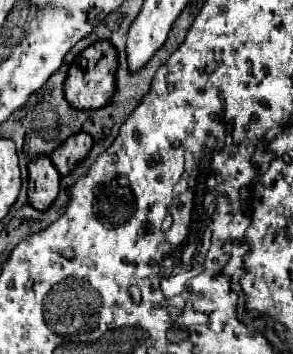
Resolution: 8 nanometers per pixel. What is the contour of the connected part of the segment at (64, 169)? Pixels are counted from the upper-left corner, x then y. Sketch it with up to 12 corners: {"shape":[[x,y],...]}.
{"shape":[[78,132],[62,142],[52,162],[66,176],[92,148],[92,136]]}

